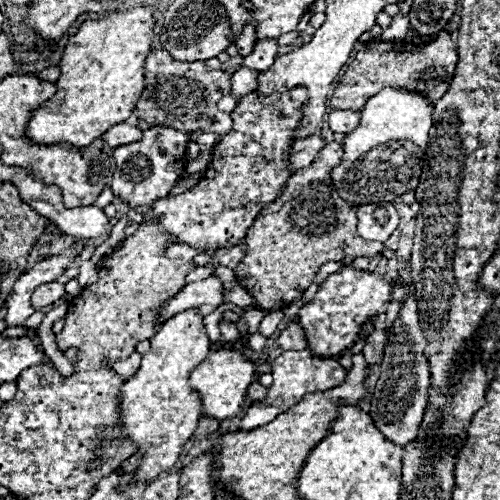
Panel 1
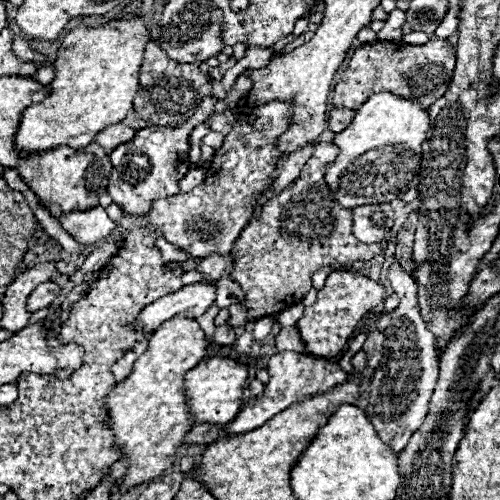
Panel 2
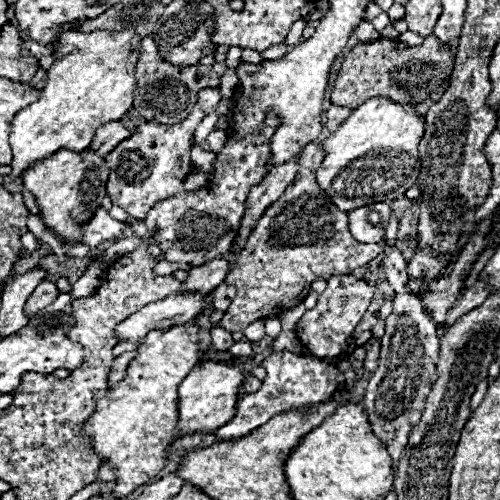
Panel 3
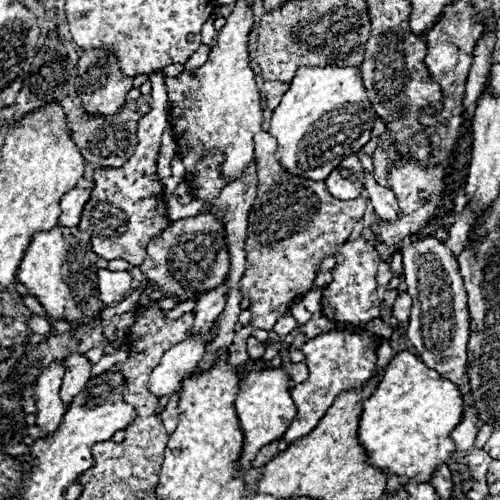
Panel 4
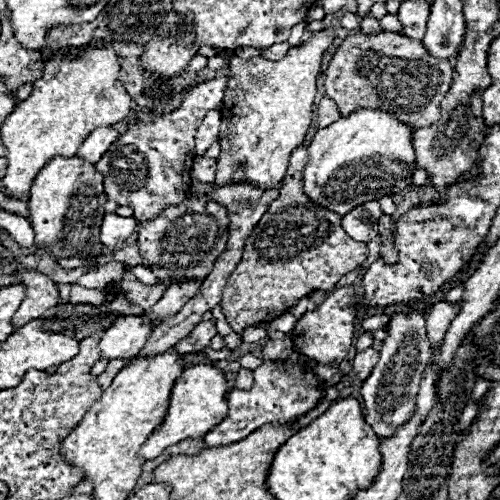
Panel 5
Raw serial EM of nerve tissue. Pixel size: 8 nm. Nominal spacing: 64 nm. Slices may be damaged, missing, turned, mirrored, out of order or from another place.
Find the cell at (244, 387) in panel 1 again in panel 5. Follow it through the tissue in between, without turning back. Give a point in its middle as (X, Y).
(199, 400)

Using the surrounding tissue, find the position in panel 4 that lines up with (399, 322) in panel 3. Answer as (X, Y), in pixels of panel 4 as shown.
(415, 259)

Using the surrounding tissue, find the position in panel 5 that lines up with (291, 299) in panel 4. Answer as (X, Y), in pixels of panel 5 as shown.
(269, 311)

